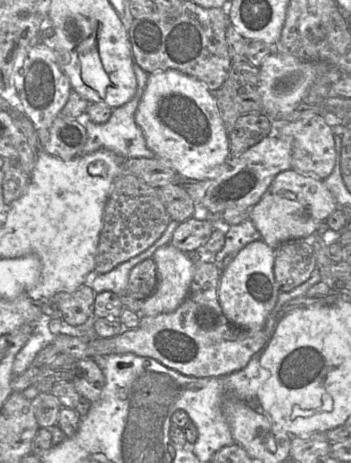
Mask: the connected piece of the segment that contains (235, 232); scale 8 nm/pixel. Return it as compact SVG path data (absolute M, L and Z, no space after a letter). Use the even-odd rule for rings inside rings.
M251 220L236 225L222 225L225 229L225 244L214 257L213 262L224 270L222 260L230 253L239 253L247 244L261 240L262 236Z

